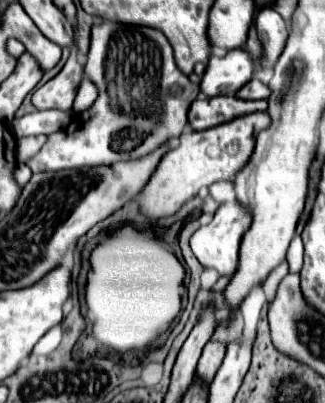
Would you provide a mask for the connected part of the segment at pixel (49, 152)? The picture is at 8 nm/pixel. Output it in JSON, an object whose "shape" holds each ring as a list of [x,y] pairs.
{"shape":[[[108,20],[92,26],[90,52],[84,72],[98,88],[96,102],[86,112],[78,114],[66,130],[48,136],[48,142],[42,146],[42,150],[28,162],[32,172],[56,172],[66,168],[112,164],[150,154],[160,144],[180,136],[184,124],[188,122],[190,104],[200,92],[200,88],[178,70],[168,38],[160,30],[146,26],[126,26]]]}

